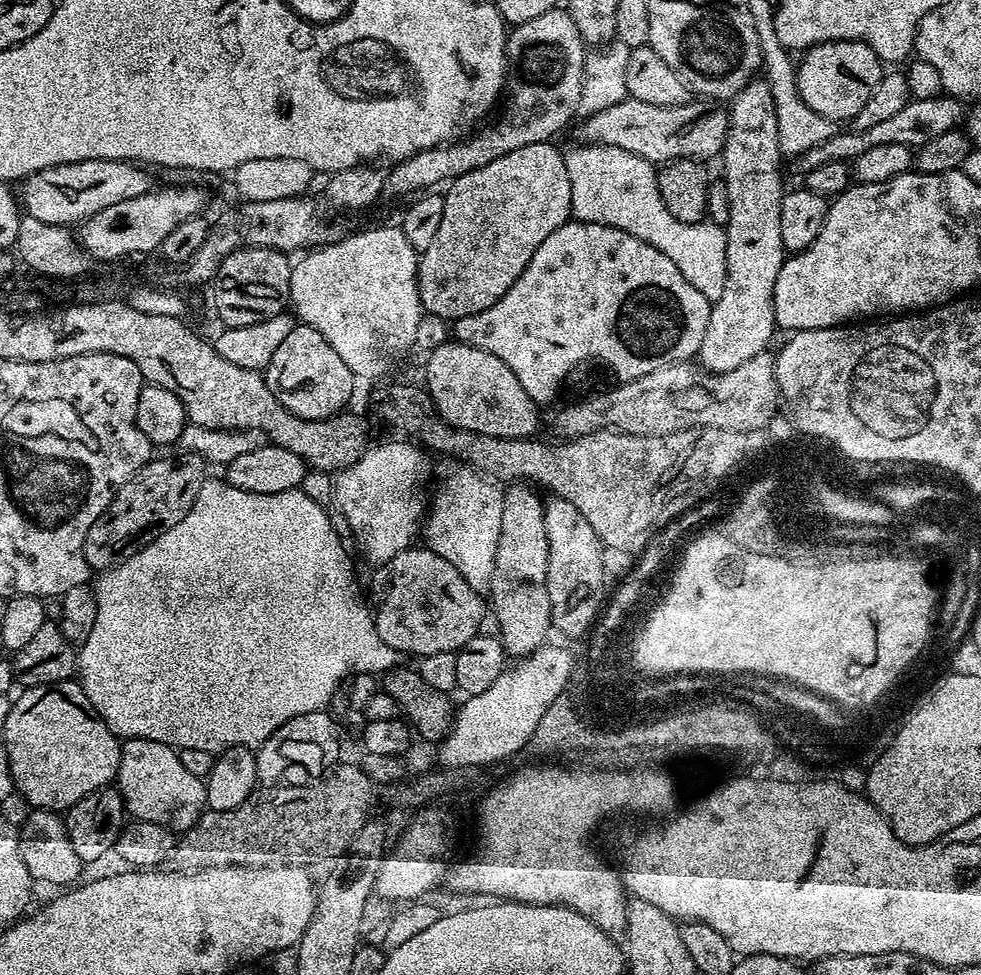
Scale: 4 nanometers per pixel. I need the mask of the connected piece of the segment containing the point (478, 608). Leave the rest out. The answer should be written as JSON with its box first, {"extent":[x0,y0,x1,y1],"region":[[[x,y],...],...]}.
{"extent":[372,546,486,658],"region":[[[409,546],[394,558],[383,561],[380,568],[372,576],[372,592],[376,595],[374,603],[374,619],[376,629],[386,642],[386,646],[392,646],[394,650],[407,654],[409,657],[419,658],[430,654],[442,654],[443,652],[459,652],[470,638],[474,638],[481,631],[480,623],[486,616],[486,604],[482,601],[481,593],[476,592],[467,584],[462,574],[438,554],[427,546]]]}

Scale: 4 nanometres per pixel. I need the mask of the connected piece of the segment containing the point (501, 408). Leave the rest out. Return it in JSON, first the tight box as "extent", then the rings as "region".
{"extent":[426,340,541,440],"region":[[[454,340],[436,347],[426,364],[426,386],[440,416],[462,431],[522,440],[535,437],[540,428],[541,409],[514,378],[514,370],[486,350]]]}

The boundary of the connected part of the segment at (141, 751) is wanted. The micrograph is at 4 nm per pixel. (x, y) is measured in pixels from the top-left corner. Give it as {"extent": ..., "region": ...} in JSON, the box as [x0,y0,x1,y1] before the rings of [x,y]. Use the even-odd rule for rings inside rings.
{"extent":[114,740,206,830],"region":[[[124,740],[114,784],[129,817],[154,822],[169,830],[192,828],[206,811],[205,781],[190,774],[182,766],[177,749],[162,742]]]}

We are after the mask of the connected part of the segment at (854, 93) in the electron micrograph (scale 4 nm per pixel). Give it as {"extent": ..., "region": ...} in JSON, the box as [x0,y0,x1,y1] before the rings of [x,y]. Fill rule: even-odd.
{"extent":[796,40,886,122],"region":[[[831,40],[815,44],[801,56],[804,57],[801,60],[799,57],[796,69],[796,85],[801,98],[810,110],[837,122],[850,122],[856,117],[886,71],[878,54],[861,40]]]}

